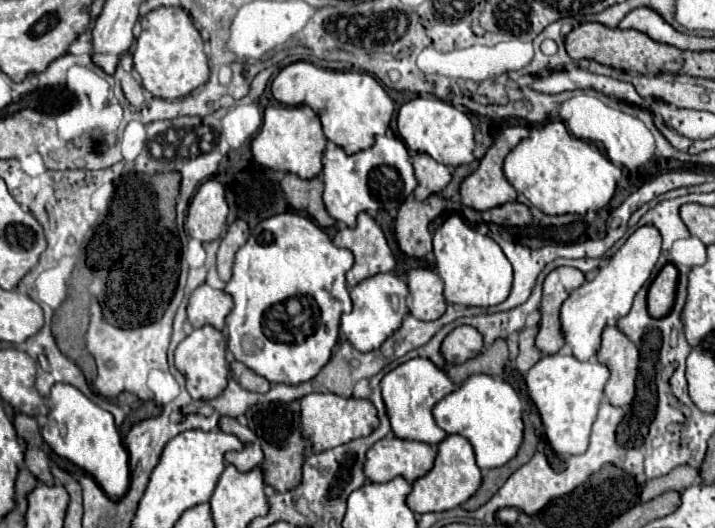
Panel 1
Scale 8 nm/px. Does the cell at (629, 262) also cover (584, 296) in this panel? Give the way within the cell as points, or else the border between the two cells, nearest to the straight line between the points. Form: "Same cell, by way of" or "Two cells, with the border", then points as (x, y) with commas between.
Same cell, by way of (609, 284)

